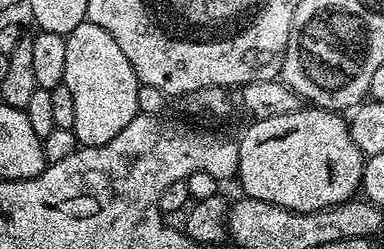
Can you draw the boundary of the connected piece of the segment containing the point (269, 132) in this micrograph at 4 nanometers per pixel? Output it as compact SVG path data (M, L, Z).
M302 108L291 112L287 116L271 116L270 118L258 118L248 123L245 135L239 138L239 164L237 165L236 181L241 181L244 197L254 198L255 200L267 200L267 204L282 206L295 212L315 212L323 208L338 206L350 201L360 191L361 177L363 176L363 164L366 155L361 153L361 149L351 140L348 121L340 113L331 110L318 110L316 108Z

